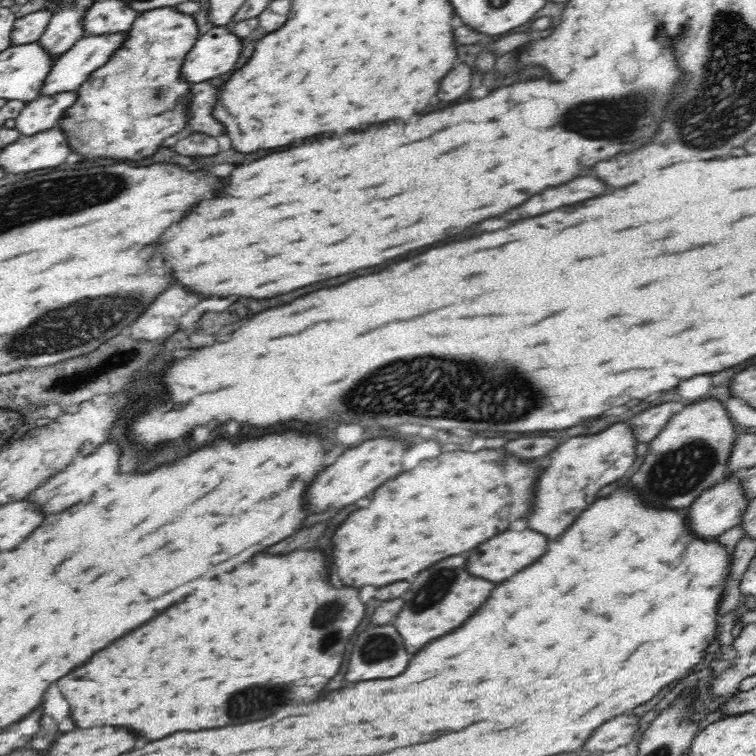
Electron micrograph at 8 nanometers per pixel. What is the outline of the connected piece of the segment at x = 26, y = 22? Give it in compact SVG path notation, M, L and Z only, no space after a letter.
M47 5L41 10L36 10L23 17L18 17L13 30L13 44L26 44L40 41L42 35L51 25L50 21L54 13L54 8L50 8Z

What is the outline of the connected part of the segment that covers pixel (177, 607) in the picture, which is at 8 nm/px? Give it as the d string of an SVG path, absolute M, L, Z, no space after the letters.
M322 548L296 550L290 554L256 556L254 560L246 562L244 566L238 566L234 572L224 572L222 576L202 576L202 580L198 580L198 584L194 584L194 592L190 592L190 595L192 596L170 606L166 612L162 612L154 620L146 622L144 626L136 628L134 632L128 632L126 636L118 638L108 648L96 652L86 664L82 664L80 668L72 670L70 674L66 674L64 678L58 680L60 690L62 690L64 698L70 702L72 716L80 728L92 728L92 726L100 726L100 724L128 726L146 738L166 738L180 730L206 730L206 728L246 724L246 722L268 718L270 714L278 714L282 708L294 704L294 700L310 702L342 670L342 662L344 662L342 654L346 652L352 634L356 632L356 628L360 626L360 622L363 622L364 616L366 616L366 604L360 600L360 588L344 586L342 582L338 582L338 586L336 586L332 582L330 558Z

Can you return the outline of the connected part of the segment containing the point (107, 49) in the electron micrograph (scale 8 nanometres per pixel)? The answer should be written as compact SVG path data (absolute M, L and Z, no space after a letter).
M116 30L116 32L106 32L104 34L87 34L61 54L57 67L53 68L51 75L45 84L43 94L56 94L64 90L79 90L93 72L102 68L116 54L126 41L130 38L130 30Z

